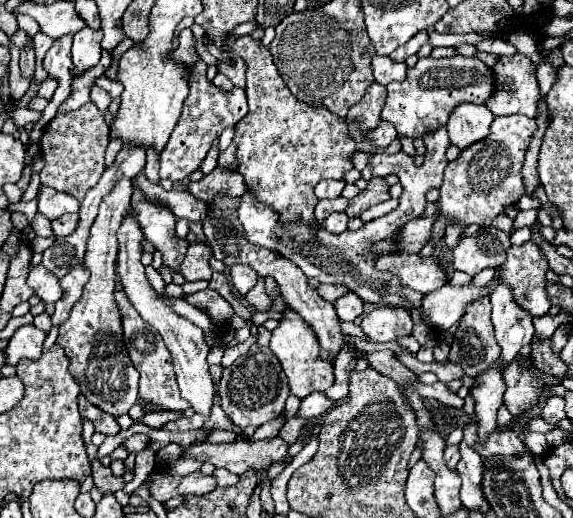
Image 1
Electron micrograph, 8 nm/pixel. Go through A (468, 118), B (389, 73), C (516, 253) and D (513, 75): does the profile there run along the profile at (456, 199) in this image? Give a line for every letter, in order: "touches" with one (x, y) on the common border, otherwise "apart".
A: touches (483, 139)
B: apart
C: apart
D: touches (516, 114)

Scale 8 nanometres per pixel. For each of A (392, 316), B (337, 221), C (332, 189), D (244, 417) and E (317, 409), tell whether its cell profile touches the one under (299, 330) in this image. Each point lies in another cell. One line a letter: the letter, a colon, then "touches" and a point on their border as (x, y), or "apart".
A: apart
B: apart
C: apart
D: touches (281, 367)
E: touches (311, 393)

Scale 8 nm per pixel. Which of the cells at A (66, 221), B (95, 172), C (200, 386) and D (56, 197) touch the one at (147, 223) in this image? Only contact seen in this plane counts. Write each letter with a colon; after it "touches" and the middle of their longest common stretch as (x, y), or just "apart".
A: apart
B: apart
C: touches (138, 221)
D: apart

